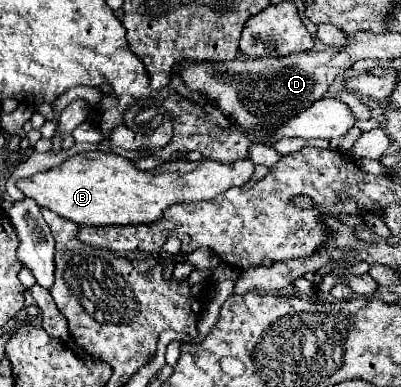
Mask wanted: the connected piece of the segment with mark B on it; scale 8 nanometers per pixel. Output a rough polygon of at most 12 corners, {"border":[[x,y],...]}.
{"border":[[102,152],[18,180],[76,224],[152,224],[242,186],[252,160],[142,172]]}

